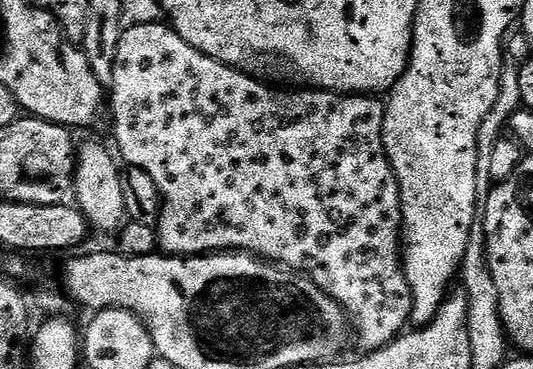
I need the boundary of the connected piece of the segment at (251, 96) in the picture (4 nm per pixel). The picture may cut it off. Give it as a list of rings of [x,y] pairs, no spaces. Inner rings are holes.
[[[157,23],[157,24],[151,24],[151,25],[134,25],[134,24],[129,24],[129,25],[128,25],[128,26],[127,26],[127,28],[125,28],[125,31],[124,31],[124,34],[123,34],[123,35],[122,35],[122,43],[118,43],[118,59],[117,59],[117,60],[116,60],[116,61],[115,61],[115,62],[114,62],[114,83],[113,83],[113,84],[112,84],[112,85],[111,85],[111,87],[110,87],[110,105],[111,105],[111,101],[112,101],[112,129],[113,129],[113,131],[114,131],[114,132],[116,132],[116,145],[117,145],[117,146],[116,146],[116,145],[115,145],[115,148],[116,148],[116,149],[117,149],[117,150],[118,150],[118,153],[119,153],[119,149],[118,149],[118,148],[120,148],[120,153],[121,153],[121,154],[120,154],[120,153],[119,153],[119,156],[120,156],[120,157],[121,157],[121,158],[122,158],[122,161],[123,161],[123,157],[122,157],[122,156],[124,156],[124,161],[123,161],[123,164],[124,164],[124,165],[125,165],[125,166],[130,166],[130,165],[133,165],[133,166],[134,166],[134,167],[138,167],[138,168],[139,168],[139,169],[141,169],[141,170],[142,170],[142,171],[146,171],[146,175],[150,175],[150,179],[154,179],[154,187],[158,187],[158,191],[159,191],[159,192],[160,192],[160,200],[161,200],[161,202],[162,202],[162,204],[161,204],[161,207],[160,207],[160,220],[159,220],[159,222],[158,222],[158,234],[159,234],[159,248],[160,248],[160,249],[161,249],[161,250],[163,250],[163,252],[164,252],[164,253],[165,253],[165,254],[168,254],[168,255],[171,255],[171,256],[174,256],[174,257],[198,257],[198,256],[201,256],[201,255],[203,255],[203,254],[206,254],[206,253],[227,253],[227,252],[229,252],[229,251],[243,251],[243,252],[246,252],[246,253],[250,253],[250,254],[253,254],[253,255],[255,255],[255,256],[257,256],[257,257],[263,257],[263,258],[264,258],[264,260],[265,260],[265,261],[276,261],[276,262],[278,262],[278,263],[279,263],[279,264],[280,264],[280,265],[285,265],[285,266],[286,266],[286,267],[290,267],[290,268],[291,268],[291,269],[299,269],[299,270],[300,270],[300,272],[302,272],[302,273],[306,273],[306,274],[308,274],[308,276],[309,276],[309,277],[311,277],[311,278],[312,278],[312,281],[313,281],[313,282],[314,282],[314,284],[315,284],[315,285],[317,285],[317,286],[318,286],[318,287],[319,287],[319,289],[321,289],[321,290],[322,290],[322,291],[326,291],[326,295],[330,295],[330,296],[331,296],[331,297],[332,297],[332,298],[334,298],[334,299],[335,299],[335,301],[339,301],[339,303],[340,303],[340,305],[341,305],[341,306],[342,306],[342,308],[344,308],[344,309],[345,309],[345,310],[346,310],[346,311],[347,311],[347,312],[348,312],[348,316],[349,316],[349,318],[351,318],[351,320],[352,320],[352,321],[353,321],[353,322],[354,322],[354,337],[355,337],[355,340],[356,340],[356,337],[357,337],[357,339],[358,339],[358,340],[360,340],[360,345],[361,345],[361,347],[362,347],[362,348],[364,348],[364,349],[361,349],[361,350],[364,350],[364,351],[371,351],[371,350],[374,350],[374,349],[381,349],[381,348],[382,348],[382,347],[386,347],[386,346],[387,346],[387,345],[388,345],[388,344],[389,344],[389,343],[391,343],[391,342],[392,342],[392,341],[395,341],[395,340],[396,340],[396,338],[397,338],[397,337],[399,337],[399,336],[400,336],[400,334],[401,334],[401,333],[403,333],[403,332],[405,332],[405,329],[406,329],[406,326],[407,326],[407,325],[408,325],[408,324],[409,324],[409,321],[410,321],[410,318],[411,318],[411,315],[412,315],[412,296],[411,296],[411,295],[410,295],[410,287],[409,287],[409,286],[408,286],[408,284],[407,284],[407,283],[406,283],[406,275],[405,275],[405,274],[404,274],[404,267],[403,267],[403,264],[402,264],[402,222],[401,222],[401,220],[400,220],[400,188],[399,188],[399,187],[398,187],[398,179],[397,179],[397,178],[396,178],[396,172],[395,172],[395,171],[393,171],[393,170],[392,170],[392,165],[391,165],[391,163],[390,163],[390,162],[388,162],[388,156],[387,156],[387,155],[386,155],[386,147],[385,147],[385,146],[384,146],[384,106],[385,106],[385,102],[384,102],[384,101],[383,101],[383,100],[381,100],[381,98],[380,98],[380,97],[379,97],[379,96],[376,96],[376,95],[349,95],[349,94],[347,94],[347,93],[329,93],[329,92],[328,92],[328,90],[327,90],[327,89],[310,89],[310,88],[307,88],[307,87],[300,87],[300,88],[297,88],[297,89],[296,89],[296,90],[295,90],[295,91],[292,91],[292,92],[296,92],[296,93],[287,93],[287,92],[288,92],[288,91],[289,91],[289,90],[288,90],[288,89],[287,89],[287,88],[284,88],[284,87],[273,87],[273,86],[272,86],[272,85],[271,85],[271,84],[268,84],[268,83],[265,83],[265,82],[263,82],[263,81],[258,81],[258,80],[256,80],[256,78],[255,78],[255,77],[248,77],[248,76],[247,76],[247,75],[245,75],[245,74],[244,74],[244,73],[239,73],[239,71],[237,71],[237,70],[236,70],[236,69],[231,69],[231,68],[230,68],[230,66],[229,66],[229,65],[224,65],[224,64],[222,64],[222,63],[221,63],[221,62],[220,62],[220,61],[215,61],[215,60],[214,60],[214,59],[213,59],[213,58],[212,58],[212,57],[207,57],[207,56],[206,56],[206,55],[205,55],[205,53],[199,53],[199,52],[198,52],[198,51],[197,51],[197,50],[196,50],[196,49],[195,49],[195,48],[194,48],[194,47],[190,47],[190,46],[189,46],[189,45],[188,45],[188,44],[187,44],[187,43],[186,43],[186,39],[182,39],[182,38],[181,38],[181,37],[180,37],[180,36],[178,36],[178,34],[177,34],[177,33],[176,33],[176,31],[175,31],[175,29],[173,29],[173,28],[172,28],[172,26],[171,26],[171,24],[168,24],[168,23]]]

